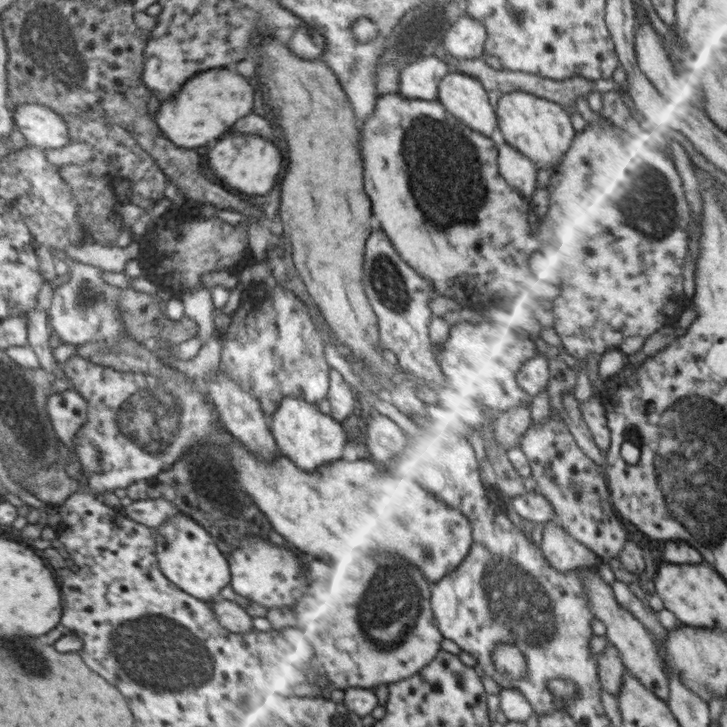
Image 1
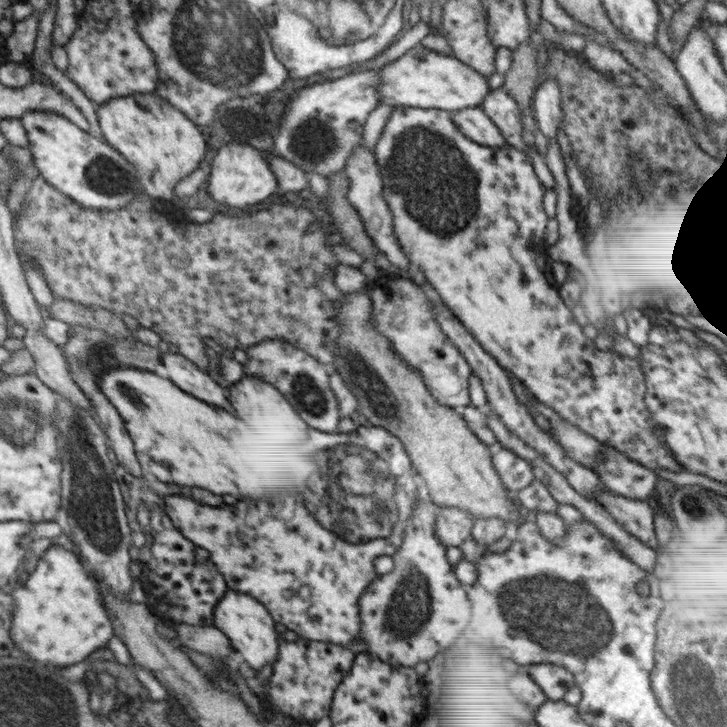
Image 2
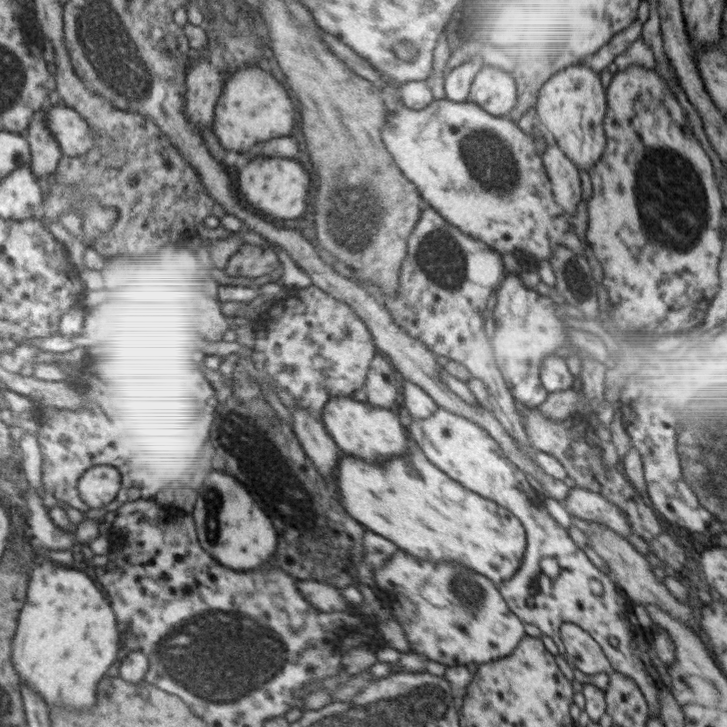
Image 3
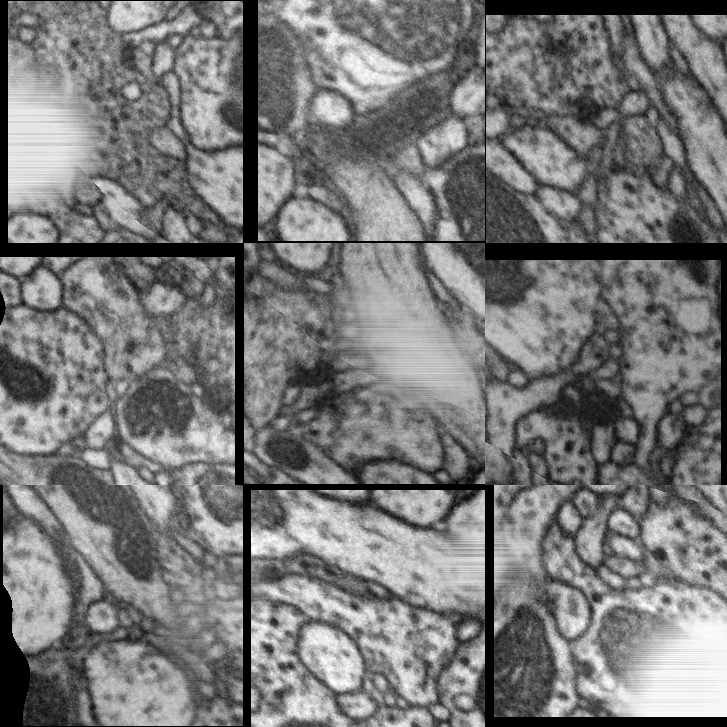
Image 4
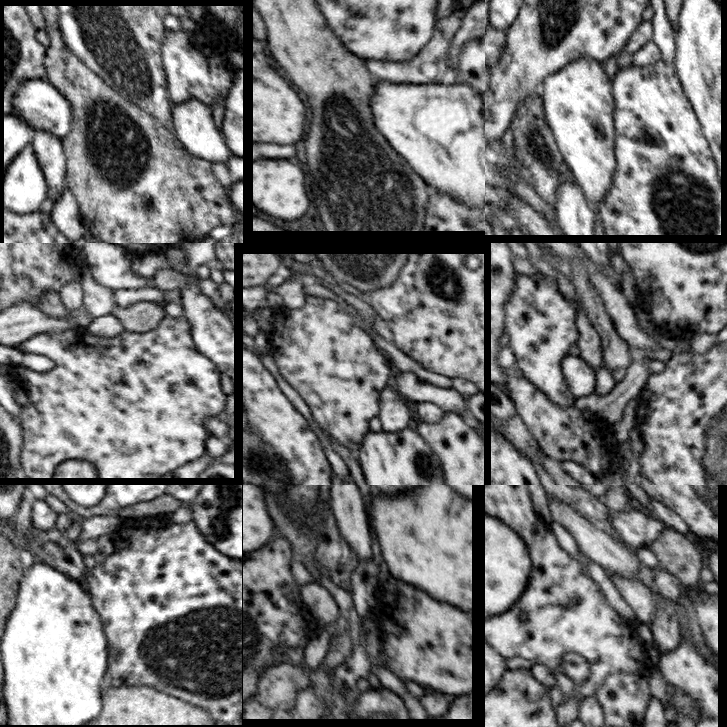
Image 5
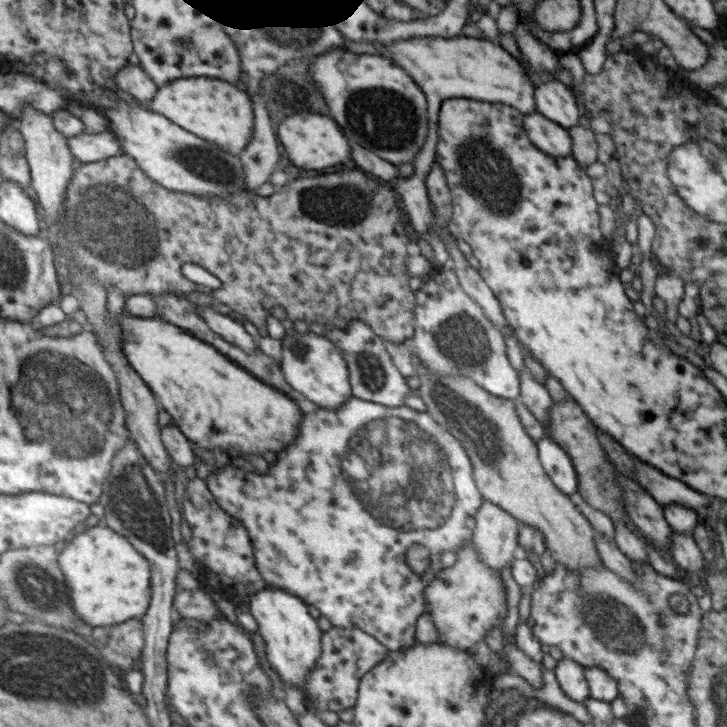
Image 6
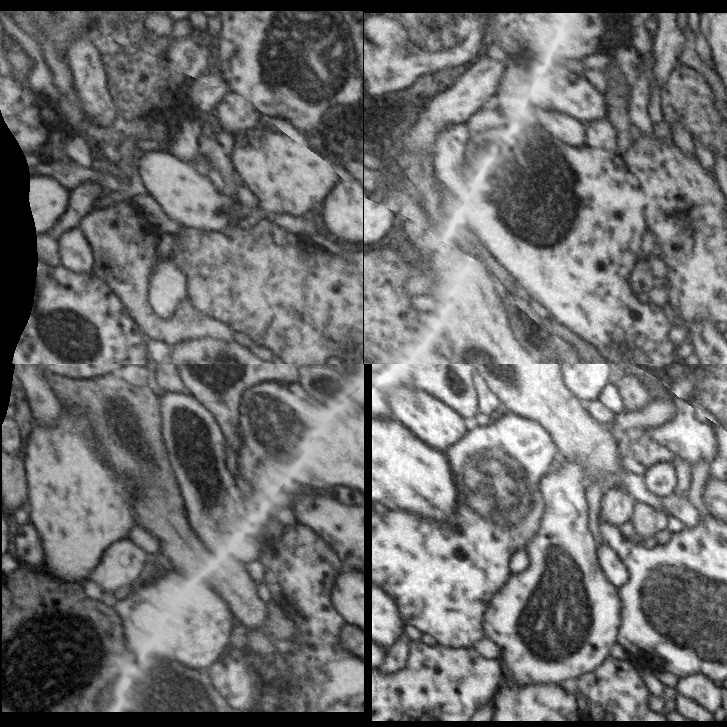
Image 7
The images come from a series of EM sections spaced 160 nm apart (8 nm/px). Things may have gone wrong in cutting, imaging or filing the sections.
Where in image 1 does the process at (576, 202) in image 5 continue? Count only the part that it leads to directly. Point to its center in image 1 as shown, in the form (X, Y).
(515, 167)

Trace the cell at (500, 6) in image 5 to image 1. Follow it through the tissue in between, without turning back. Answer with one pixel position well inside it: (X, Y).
(468, 38)

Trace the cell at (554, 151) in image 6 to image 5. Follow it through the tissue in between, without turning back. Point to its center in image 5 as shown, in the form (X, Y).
(480, 64)

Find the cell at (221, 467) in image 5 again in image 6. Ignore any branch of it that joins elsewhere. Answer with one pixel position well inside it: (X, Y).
(291, 636)

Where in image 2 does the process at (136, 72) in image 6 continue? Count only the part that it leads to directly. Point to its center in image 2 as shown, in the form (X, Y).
(0, 102)

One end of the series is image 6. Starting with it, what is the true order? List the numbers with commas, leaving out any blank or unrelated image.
6, 2, 7, 4, 1, 3, 5

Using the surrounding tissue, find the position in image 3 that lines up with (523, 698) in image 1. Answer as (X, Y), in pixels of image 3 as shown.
(600, 688)

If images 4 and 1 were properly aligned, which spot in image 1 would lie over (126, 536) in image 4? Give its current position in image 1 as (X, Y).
(34, 448)

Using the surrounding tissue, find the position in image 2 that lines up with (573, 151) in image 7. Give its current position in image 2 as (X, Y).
(475, 144)

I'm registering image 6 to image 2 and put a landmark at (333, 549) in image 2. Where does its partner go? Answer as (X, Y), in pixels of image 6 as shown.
(379, 533)

